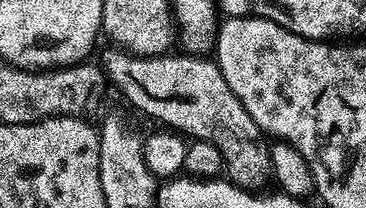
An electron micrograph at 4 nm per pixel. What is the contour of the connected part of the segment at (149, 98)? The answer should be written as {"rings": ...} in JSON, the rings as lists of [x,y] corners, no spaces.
{"rings":[[[118,47],[108,48],[108,53],[101,60],[101,68],[106,80],[115,84],[115,89],[135,109],[140,109],[147,117],[152,117],[155,123],[170,127],[188,138],[196,141],[208,141],[221,151],[223,168],[226,176],[234,185],[244,187],[263,187],[271,176],[271,147],[268,138],[253,123],[253,115],[241,107],[241,99],[233,95],[229,83],[225,83],[225,75],[221,75],[219,65],[213,59],[203,55],[192,55],[186,51],[172,52],[170,55],[157,57],[137,57]]]}

